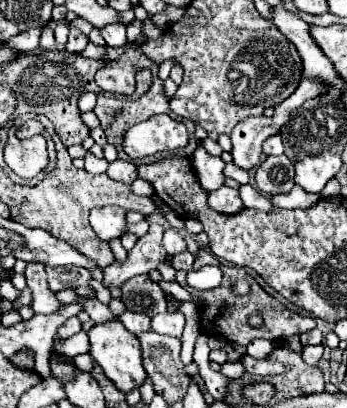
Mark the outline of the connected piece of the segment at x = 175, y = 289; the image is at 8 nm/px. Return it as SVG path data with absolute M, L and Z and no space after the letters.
M160 280L158 283L164 292L169 292L178 300L192 301L192 303L197 306L201 304L198 299L191 297L191 295L177 282Z

